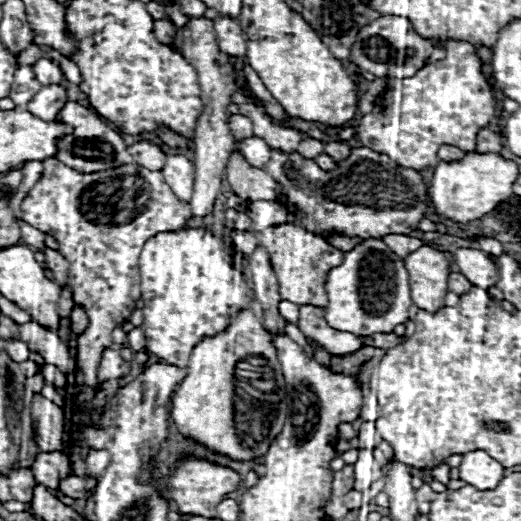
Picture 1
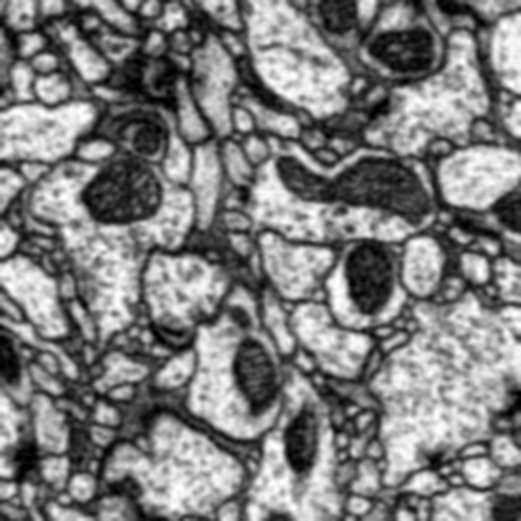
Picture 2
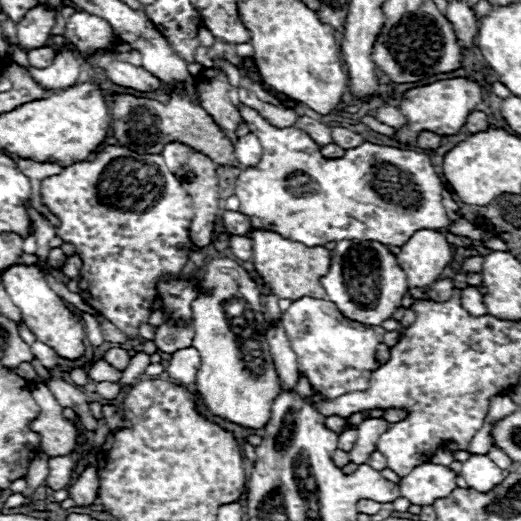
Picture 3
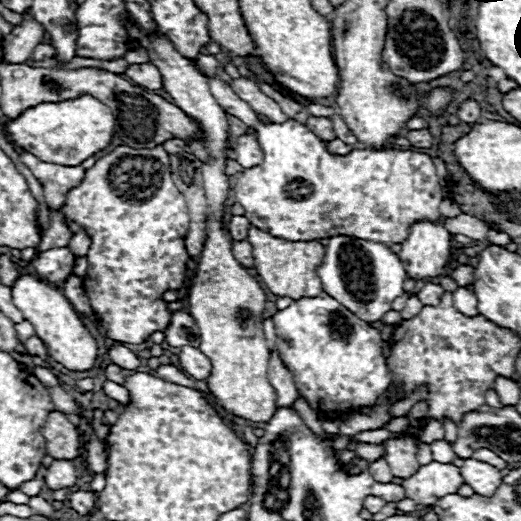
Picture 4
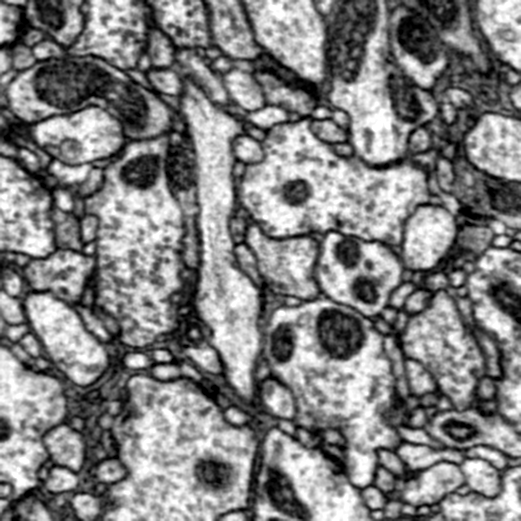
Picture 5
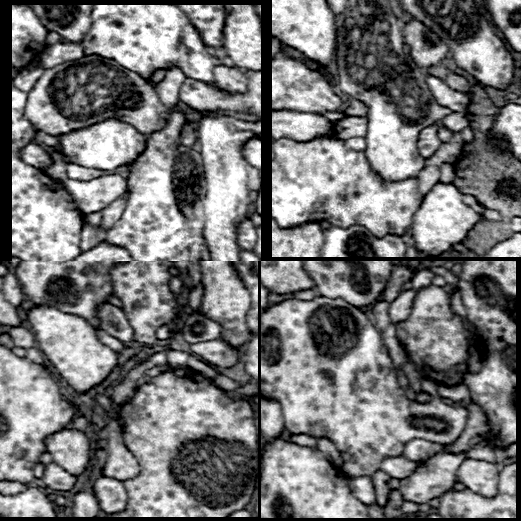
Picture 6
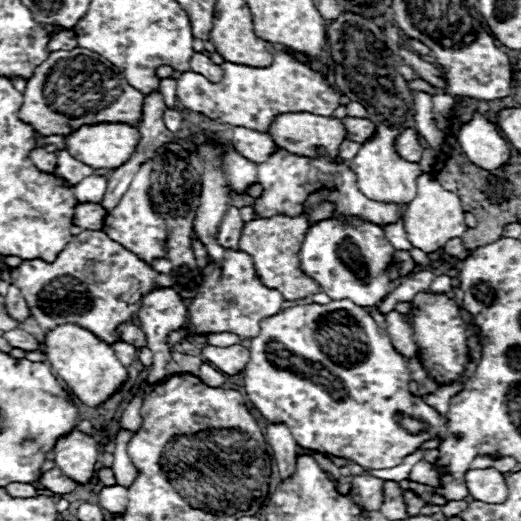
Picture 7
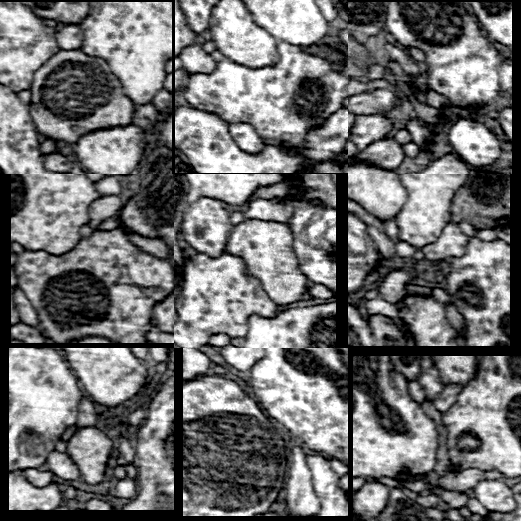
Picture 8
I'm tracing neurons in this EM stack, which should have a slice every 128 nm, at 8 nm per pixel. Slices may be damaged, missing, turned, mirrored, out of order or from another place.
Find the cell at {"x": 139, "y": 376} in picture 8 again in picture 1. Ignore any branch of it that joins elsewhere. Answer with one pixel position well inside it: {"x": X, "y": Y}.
{"x": 16, "y": 274}

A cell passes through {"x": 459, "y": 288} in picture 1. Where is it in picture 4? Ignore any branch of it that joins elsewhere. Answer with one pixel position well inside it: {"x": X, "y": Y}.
{"x": 431, "y": 295}

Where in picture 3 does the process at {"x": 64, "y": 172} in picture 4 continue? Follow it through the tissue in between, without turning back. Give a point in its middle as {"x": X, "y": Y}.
{"x": 38, "y": 172}

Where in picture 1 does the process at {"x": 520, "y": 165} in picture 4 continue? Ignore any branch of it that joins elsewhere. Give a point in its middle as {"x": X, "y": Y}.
{"x": 463, "y": 191}

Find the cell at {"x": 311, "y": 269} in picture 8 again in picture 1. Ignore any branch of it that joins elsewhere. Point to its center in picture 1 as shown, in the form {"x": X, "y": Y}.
{"x": 369, "y": 294}

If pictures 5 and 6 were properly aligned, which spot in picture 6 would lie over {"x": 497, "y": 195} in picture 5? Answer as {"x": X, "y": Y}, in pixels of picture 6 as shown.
{"x": 508, "y": 191}

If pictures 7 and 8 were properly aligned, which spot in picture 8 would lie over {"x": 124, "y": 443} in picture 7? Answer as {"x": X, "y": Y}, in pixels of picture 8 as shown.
{"x": 132, "y": 431}

